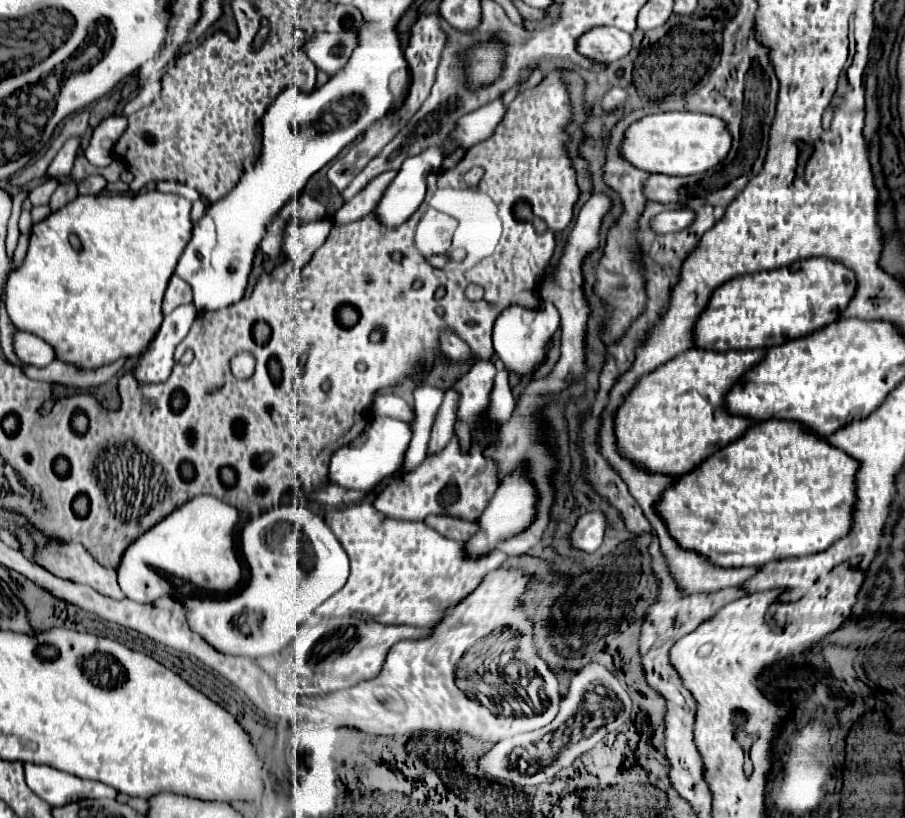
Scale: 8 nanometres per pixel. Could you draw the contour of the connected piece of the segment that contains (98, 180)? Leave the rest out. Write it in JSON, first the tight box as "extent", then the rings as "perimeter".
{"extent":[78,175,106,195],"perimeter":[[[90,175],[78,183],[78,193],[80,195],[96,195],[96,193],[102,193],[104,187],[106,187],[106,181],[100,175]]]}

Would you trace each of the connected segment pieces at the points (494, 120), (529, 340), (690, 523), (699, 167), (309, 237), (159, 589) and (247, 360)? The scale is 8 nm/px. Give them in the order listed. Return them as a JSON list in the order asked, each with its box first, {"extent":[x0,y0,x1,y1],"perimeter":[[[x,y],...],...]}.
[{"extent":[452,99,506,149],"perimeter":[[[496,99],[478,111],[472,111],[464,115],[458,121],[458,129],[452,133],[452,137],[460,143],[460,147],[470,149],[474,143],[480,143],[492,135],[500,119],[504,117],[506,107],[502,105],[502,99]]]},{"extent":[492,303,560,375],"perimeter":[[[540,303],[538,309],[526,309],[522,305],[510,305],[500,313],[494,321],[492,329],[492,345],[496,355],[504,361],[508,371],[516,371],[518,375],[532,373],[546,355],[546,343],[558,329],[560,315],[552,303]]]},{"extent":[654,421,858,567],"perimeter":[[[760,421],[750,425],[740,439],[704,459],[690,473],[678,477],[660,495],[654,509],[682,549],[704,555],[716,567],[760,567],[768,561],[824,551],[834,541],[846,537],[856,501],[856,471],[858,463],[852,457],[830,447],[818,435],[808,433],[800,423]]]},{"extent":[620,111,732,175],"perimeter":[[[668,111],[634,121],[624,133],[620,155],[632,167],[638,167],[646,173],[698,175],[722,163],[730,151],[730,143],[732,137],[720,119],[704,113]]]},{"extent":[284,215,332,271],"perimeter":[[[326,215],[320,221],[312,221],[308,225],[290,223],[284,231],[284,251],[298,271],[312,259],[314,251],[326,241],[332,229],[332,219]]]},{"extent":[116,505,350,657],"perimeter":[[[280,505],[248,519],[240,531],[240,549],[248,571],[262,573],[260,593],[254,587],[246,587],[232,599],[186,597],[176,593],[152,567],[128,559],[122,559],[116,567],[118,585],[136,603],[152,603],[160,597],[178,601],[184,607],[188,629],[224,655],[266,657],[282,651],[294,639],[296,627],[324,599],[342,589],[350,573],[348,555],[324,519],[298,505]]]},{"extent":[230,353,256,379],"perimeter":[[[238,353],[230,359],[230,371],[236,379],[248,379],[254,375],[256,359],[252,353]]]}]

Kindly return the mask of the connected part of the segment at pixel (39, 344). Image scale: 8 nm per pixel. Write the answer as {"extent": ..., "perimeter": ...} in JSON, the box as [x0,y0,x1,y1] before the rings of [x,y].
{"extent":[12,329,56,367],"perimeter":[[[18,329],[12,335],[12,347],[14,347],[14,353],[22,365],[46,367],[56,359],[54,349],[46,341],[38,339],[32,333],[24,333]]]}

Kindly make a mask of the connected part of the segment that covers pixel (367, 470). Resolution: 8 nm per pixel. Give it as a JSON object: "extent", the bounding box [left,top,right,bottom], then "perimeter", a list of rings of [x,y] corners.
{"extent":[328,417,412,491],"perimeter":[[[374,417],[358,439],[348,443],[346,447],[340,447],[332,455],[330,467],[328,467],[330,483],[356,489],[356,491],[374,489],[384,477],[396,473],[402,467],[404,453],[408,449],[410,439],[412,439],[412,431],[406,421],[400,421],[394,417]]]}

